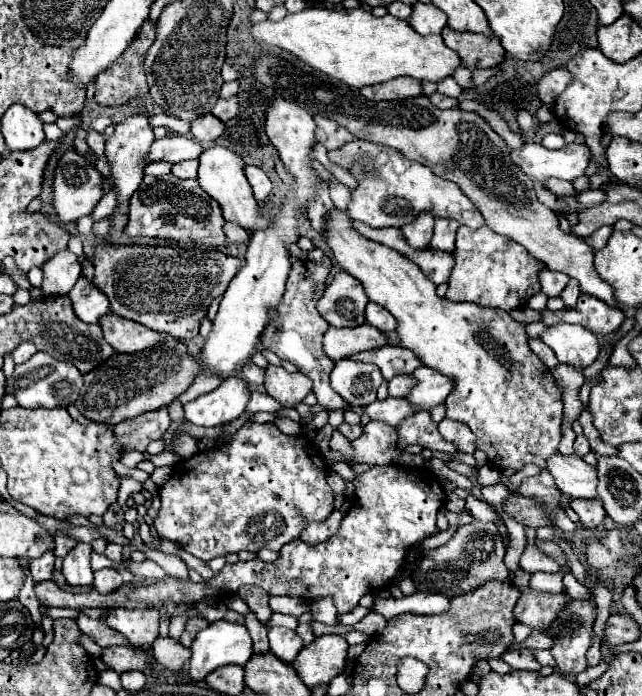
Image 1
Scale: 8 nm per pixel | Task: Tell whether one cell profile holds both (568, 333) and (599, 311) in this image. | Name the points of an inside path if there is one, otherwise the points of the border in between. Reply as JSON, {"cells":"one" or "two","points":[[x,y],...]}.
{"cells":"two","points":[[549,325],[554,326],[560,323],[580,324],[581,326],[585,326],[585,328],[591,330],[591,332],[594,332],[599,338],[601,338]]}

